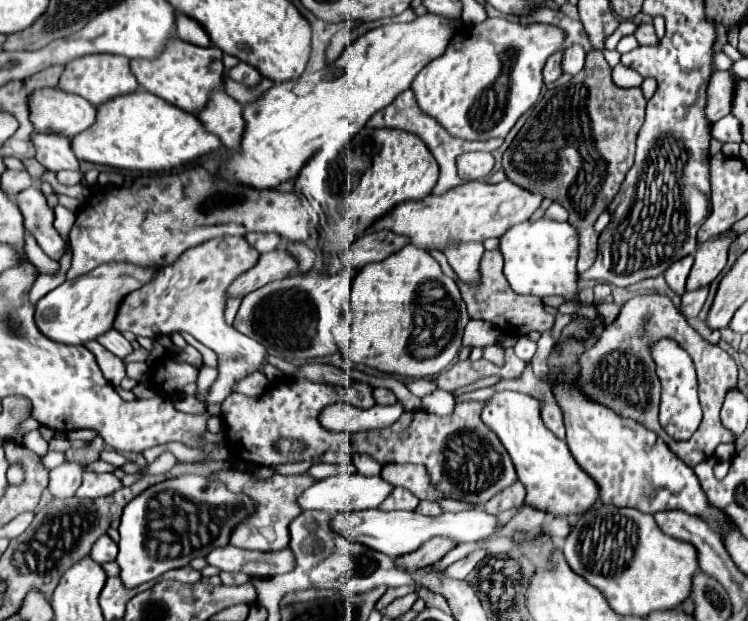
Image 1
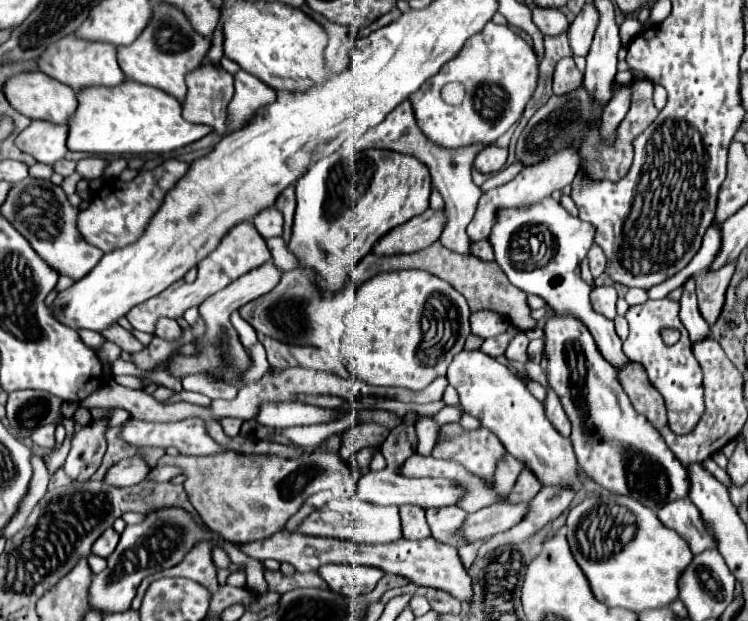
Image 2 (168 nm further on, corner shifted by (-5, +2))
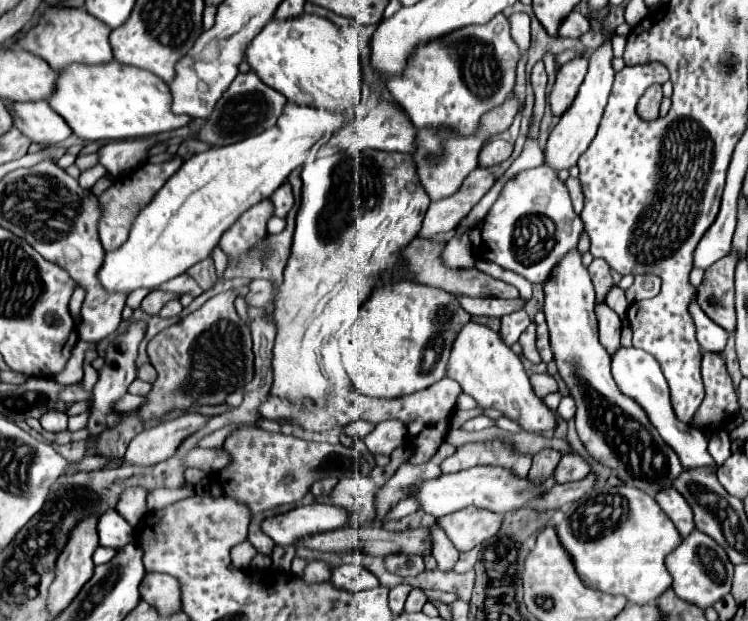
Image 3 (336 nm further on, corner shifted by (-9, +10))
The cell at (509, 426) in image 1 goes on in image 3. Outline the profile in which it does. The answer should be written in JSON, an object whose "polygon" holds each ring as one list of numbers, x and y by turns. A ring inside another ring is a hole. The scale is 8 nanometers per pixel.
{"polygon":[[469,321,463,325,453,341,451,357,447,363,447,377,457,381,467,395,471,395,483,409,499,409,505,417,517,421,525,431,547,431,555,429,555,413,543,405,543,401,533,393,529,377,523,369,519,355,501,339,499,333,491,331,487,325]]}

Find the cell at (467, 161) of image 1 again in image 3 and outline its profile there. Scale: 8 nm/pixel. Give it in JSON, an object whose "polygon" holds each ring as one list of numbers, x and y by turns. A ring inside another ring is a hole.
{"polygon":[[493,139,491,143,487,143,481,153,479,153,479,165,481,167,493,167,499,165,501,161,509,159,509,155,513,153,513,145,505,139]]}

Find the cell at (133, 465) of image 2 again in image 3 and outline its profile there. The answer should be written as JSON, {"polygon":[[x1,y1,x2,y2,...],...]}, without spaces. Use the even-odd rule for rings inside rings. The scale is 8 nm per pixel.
{"polygon":[[185,413,177,419,145,427,127,447,125,463,129,465,155,465,175,455,177,447,195,431,203,429,211,417,201,413]]}

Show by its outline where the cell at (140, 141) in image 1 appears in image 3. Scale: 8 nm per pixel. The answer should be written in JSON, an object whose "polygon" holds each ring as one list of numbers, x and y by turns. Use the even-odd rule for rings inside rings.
{"polygon":[[109,61,103,65,69,65,59,71,55,93,47,99,73,133,85,141,119,141,159,135,189,123,187,115,171,113,171,93,155,73]]}

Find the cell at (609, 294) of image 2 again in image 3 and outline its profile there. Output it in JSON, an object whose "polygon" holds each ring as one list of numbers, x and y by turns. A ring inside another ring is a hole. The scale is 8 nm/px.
{"polygon":[[605,303,597,305,595,309,599,319,599,341,607,349,609,355,619,351,619,335,621,335,621,321,615,311,611,311]]}

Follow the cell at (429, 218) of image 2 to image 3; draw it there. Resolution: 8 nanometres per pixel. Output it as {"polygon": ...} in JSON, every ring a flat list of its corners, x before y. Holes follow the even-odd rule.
{"polygon":[[477,167,467,175,463,181,461,189,437,203,431,203,421,227,419,237,427,239,429,235,441,233,441,231,451,231,457,227,457,223,481,201,481,197,495,185,497,177,483,167]]}

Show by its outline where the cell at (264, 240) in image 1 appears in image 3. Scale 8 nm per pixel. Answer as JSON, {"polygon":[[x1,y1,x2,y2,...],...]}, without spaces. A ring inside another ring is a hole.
{"polygon":[[283,183,283,185,271,195,271,201,273,201,273,205,275,205,275,215,277,215,277,217,285,217,285,215,289,213,289,209,293,207,293,203,295,203,291,185,289,185,289,183]]}

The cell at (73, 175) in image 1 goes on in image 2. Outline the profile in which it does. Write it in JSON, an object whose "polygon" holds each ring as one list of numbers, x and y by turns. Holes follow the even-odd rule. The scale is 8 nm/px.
{"polygon":[[85,157,85,159,81,159,81,161,77,163,77,169,75,169,75,171,77,171,81,177,85,177,85,179,97,179,97,177,101,177,105,165,107,165,107,161,103,161,103,159]]}

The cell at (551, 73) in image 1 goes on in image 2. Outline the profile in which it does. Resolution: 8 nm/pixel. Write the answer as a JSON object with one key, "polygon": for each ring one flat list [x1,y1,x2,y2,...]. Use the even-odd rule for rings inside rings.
{"polygon":[[563,57,557,67,555,67,555,75,553,75,553,93,569,93,571,89,577,89,583,83,583,75,579,73,579,69,575,67,573,57]]}

